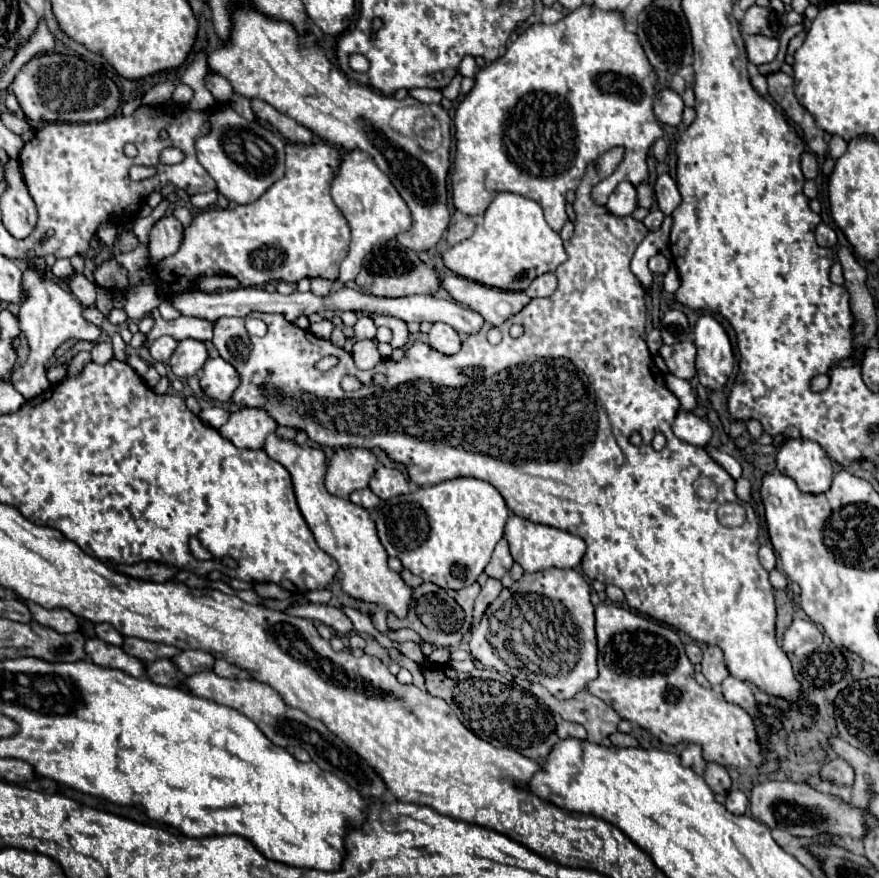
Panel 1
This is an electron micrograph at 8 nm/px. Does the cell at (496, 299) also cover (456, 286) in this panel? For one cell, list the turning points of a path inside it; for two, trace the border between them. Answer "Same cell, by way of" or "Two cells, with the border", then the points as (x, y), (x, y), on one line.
Same cell, by way of (475, 295)

